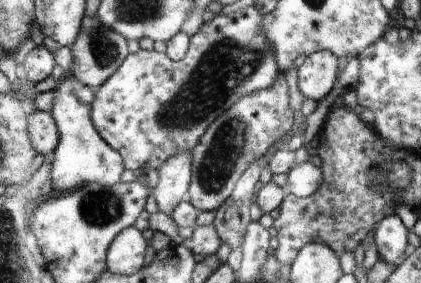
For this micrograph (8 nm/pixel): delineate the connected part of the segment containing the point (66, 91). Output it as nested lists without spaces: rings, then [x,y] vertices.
[[[70,74],[65,75],[59,86],[54,91],[52,116],[55,118],[57,128],[60,131],[60,142],[53,151],[53,188],[57,192],[71,190],[83,184],[99,184],[111,186],[119,183],[124,171],[124,158],[97,132],[92,122],[92,109],[89,104],[77,100],[75,96],[77,78]]]

